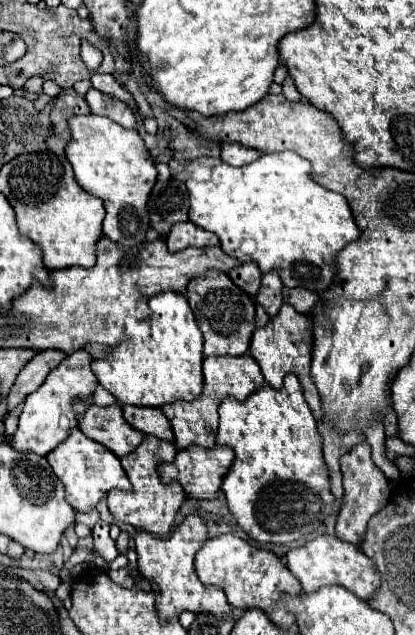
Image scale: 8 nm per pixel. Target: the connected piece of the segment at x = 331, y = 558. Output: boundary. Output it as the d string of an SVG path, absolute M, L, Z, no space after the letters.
M320 534L314 540L306 542L304 546L290 548L286 554L286 566L300 580L304 592L316 592L322 586L340 584L346 590L350 590L352 594L356 594L358 598L368 600L374 596L374 592L380 584L380 576L378 576L372 560L368 560L358 546L352 546L330 534Z

